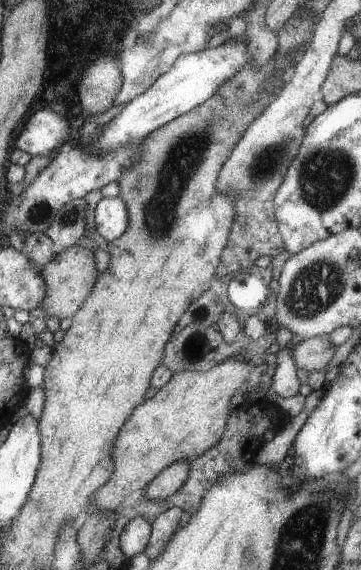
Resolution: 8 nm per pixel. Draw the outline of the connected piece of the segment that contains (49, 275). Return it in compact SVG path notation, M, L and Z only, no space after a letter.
M73 245L57 253L53 260L43 267L42 275L47 292L41 307L45 308L48 317L57 317L59 320L72 317L89 296L99 276L93 251L82 245Z

